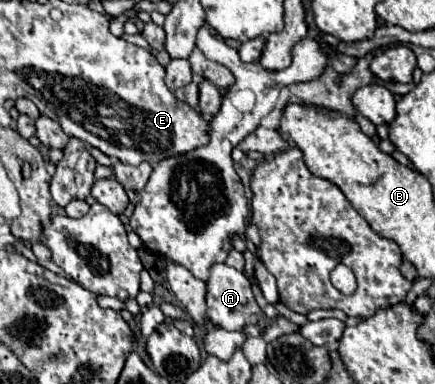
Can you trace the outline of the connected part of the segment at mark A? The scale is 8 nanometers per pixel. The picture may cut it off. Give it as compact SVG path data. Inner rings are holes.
M227 263L211 265L207 281L207 319L225 331L243 331L243 327L257 323L259 317L261 307L255 301L251 283L245 273L237 271L235 267L229 267Z

